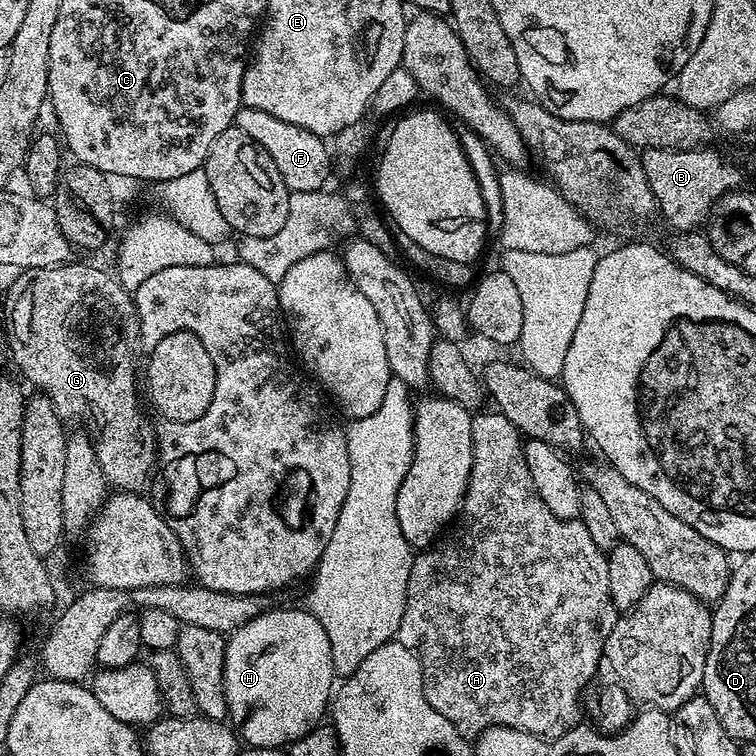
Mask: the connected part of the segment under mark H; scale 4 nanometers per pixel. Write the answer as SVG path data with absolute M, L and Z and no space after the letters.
M273 607L227 637L224 646L226 706L231 723L238 729L239 739L247 747L283 749L290 746L317 727L329 711L334 696L330 638L326 638L322 622L300 608Z

